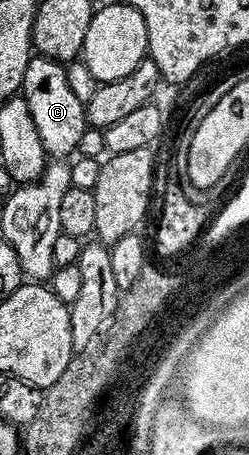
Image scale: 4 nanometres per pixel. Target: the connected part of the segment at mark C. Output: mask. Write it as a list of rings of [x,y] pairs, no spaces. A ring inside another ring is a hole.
[[[32,55],[29,66],[25,66],[21,95],[29,106],[29,112],[33,114],[37,134],[41,134],[41,142],[45,146],[48,157],[70,157],[78,149],[82,135],[85,134],[89,125],[85,104],[77,98],[76,94],[73,94],[73,89],[69,86],[66,67],[60,61],[48,56]]]

